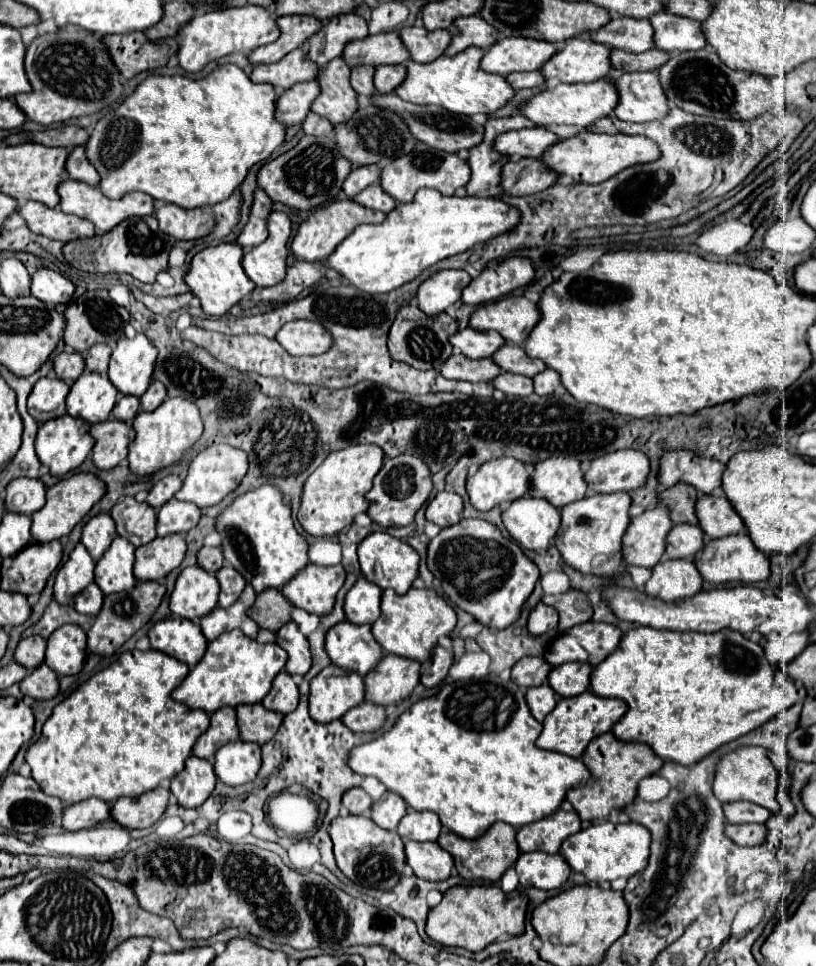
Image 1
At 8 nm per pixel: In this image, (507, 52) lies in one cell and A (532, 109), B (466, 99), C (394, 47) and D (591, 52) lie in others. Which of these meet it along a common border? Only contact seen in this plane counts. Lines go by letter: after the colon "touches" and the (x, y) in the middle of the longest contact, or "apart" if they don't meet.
A: apart
B: touches (485, 70)
C: apart
D: touches (548, 57)

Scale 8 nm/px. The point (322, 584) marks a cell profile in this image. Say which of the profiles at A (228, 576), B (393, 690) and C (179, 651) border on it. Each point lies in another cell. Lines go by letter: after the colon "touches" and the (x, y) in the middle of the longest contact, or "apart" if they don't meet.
A: apart
B: apart
C: apart

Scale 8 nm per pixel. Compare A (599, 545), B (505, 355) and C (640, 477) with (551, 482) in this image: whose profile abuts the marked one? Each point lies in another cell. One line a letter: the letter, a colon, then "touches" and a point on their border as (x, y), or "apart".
A: touches (574, 501)
B: apart
C: touches (585, 481)

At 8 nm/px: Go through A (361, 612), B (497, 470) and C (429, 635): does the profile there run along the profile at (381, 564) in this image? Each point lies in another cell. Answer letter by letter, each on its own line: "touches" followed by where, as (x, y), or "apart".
A: touches (372, 581)
B: apart
C: touches (398, 593)

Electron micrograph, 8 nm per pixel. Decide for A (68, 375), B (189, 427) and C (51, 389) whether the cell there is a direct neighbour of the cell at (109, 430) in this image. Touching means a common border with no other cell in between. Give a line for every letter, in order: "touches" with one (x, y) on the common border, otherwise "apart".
A: apart
B: touches (133, 439)
C: apart

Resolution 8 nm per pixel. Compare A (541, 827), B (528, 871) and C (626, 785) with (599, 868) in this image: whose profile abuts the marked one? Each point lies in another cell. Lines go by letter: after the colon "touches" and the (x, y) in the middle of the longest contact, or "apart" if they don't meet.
A: touches (568, 837)
B: touches (566, 861)
C: touches (599, 821)

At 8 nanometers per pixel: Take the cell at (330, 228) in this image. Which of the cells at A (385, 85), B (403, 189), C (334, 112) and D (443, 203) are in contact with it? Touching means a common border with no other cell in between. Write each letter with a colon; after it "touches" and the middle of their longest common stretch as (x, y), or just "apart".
A: apart
B: apart
C: apart
D: touches (352, 231)

